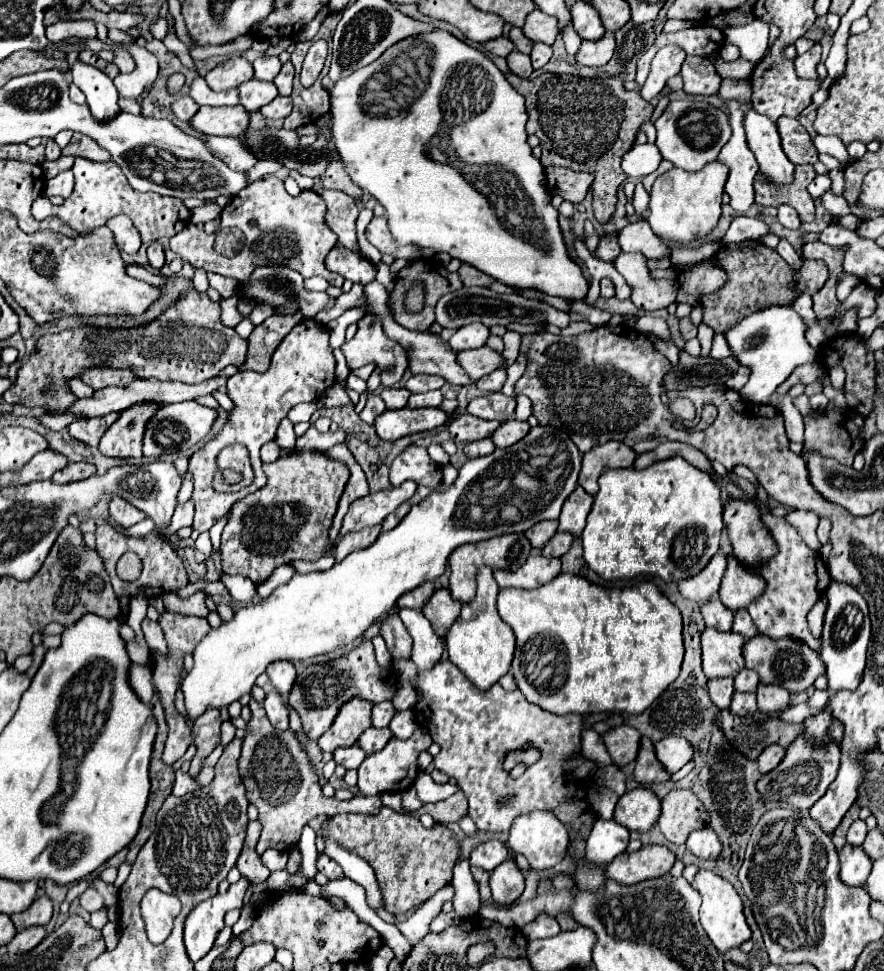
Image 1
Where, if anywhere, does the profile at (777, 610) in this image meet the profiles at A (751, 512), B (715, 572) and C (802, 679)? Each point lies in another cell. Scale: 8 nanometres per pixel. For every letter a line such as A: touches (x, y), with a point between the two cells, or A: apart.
A: touches (772, 538)
B: apart
C: touches (791, 639)

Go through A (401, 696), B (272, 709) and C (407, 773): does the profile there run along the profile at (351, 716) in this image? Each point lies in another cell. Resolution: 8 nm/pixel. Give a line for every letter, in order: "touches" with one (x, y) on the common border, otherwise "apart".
A: apart
B: apart
C: apart

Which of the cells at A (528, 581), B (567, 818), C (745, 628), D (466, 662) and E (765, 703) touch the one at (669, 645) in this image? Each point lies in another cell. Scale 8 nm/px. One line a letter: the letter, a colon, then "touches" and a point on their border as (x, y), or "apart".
A: touches (531, 588)
B: touches (543, 708)
C: apart
D: touches (509, 627)
E: apart

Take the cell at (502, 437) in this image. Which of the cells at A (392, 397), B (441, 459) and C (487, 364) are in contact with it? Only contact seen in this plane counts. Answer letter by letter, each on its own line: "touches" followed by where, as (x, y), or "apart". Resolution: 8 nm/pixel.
A: apart
B: apart
C: apart

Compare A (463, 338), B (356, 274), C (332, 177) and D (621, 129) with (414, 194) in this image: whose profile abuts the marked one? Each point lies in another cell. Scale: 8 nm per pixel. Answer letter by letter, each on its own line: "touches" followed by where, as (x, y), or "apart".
A: apart
B: apart
C: touches (350, 178)
D: touches (524, 104)

